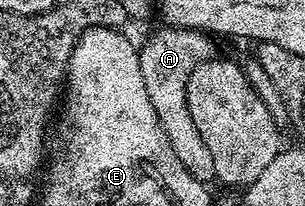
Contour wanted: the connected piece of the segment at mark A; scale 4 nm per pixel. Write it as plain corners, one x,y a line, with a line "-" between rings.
163,27
145,42
139,49
140,69
146,82
146,94
150,94
150,103
154,106
154,114
158,114
158,122
162,122
162,130
166,130
166,138
170,138
170,146
174,146
174,154
178,154
178,162
190,170
194,178
205,182
216,180
214,161
210,150
206,150
206,142
202,142
202,134
198,134
198,126
194,126
194,118
190,118
190,106
186,106
186,90
194,70
200,64
213,59
211,35
195,32
193,28

